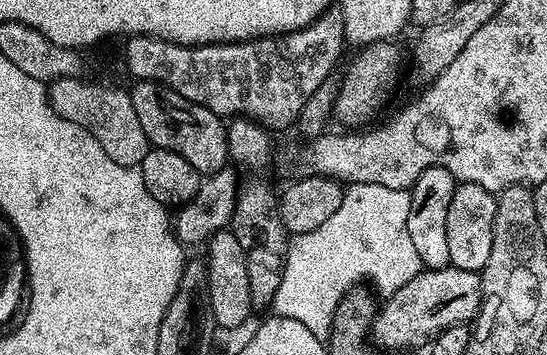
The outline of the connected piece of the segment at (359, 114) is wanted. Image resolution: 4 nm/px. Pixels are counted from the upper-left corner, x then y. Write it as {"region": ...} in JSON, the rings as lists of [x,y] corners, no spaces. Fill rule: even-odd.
{"region":[[[395,40],[375,41],[373,45],[361,48],[360,53],[348,65],[348,74],[341,81],[338,81],[338,92],[336,101],[332,105],[332,112],[335,120],[340,120],[344,127],[364,127],[369,124],[368,120],[383,107],[388,101],[388,96],[396,89],[396,84],[400,81],[400,68],[406,65],[406,57],[400,54],[400,49],[396,46]]]}

